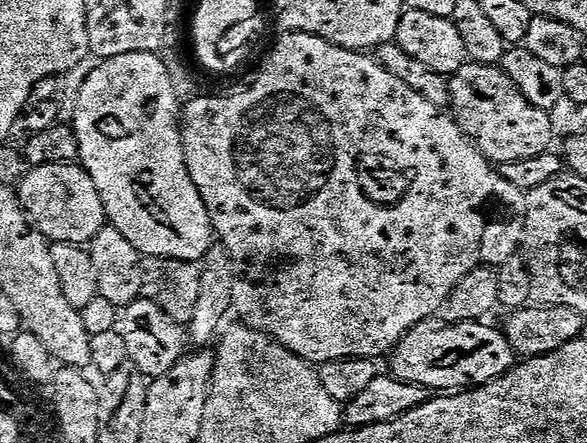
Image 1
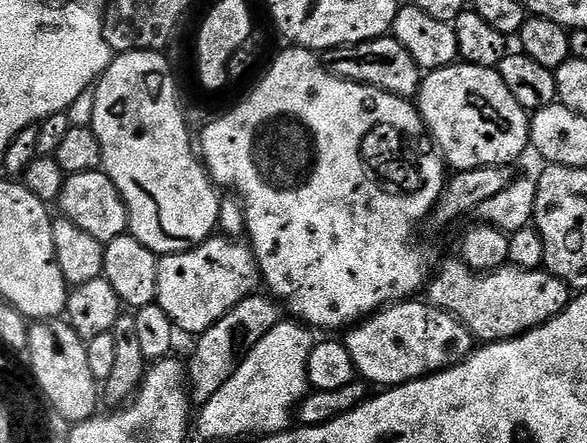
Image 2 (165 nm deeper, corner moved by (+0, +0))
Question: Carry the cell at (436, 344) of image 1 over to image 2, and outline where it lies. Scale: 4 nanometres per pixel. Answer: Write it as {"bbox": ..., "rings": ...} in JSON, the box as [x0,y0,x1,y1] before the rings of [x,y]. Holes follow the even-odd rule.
{"bbox":[342,298,474,386],"rings":[[[409,298],[403,302],[389,304],[365,316],[358,324],[351,325],[343,337],[342,343],[346,350],[350,350],[350,358],[356,367],[357,377],[369,385],[384,384],[380,386],[395,386],[405,384],[411,380],[421,380],[423,376],[432,376],[435,372],[444,372],[454,365],[460,364],[474,351],[474,337],[470,329],[466,327],[457,316],[449,312],[443,312],[431,302],[419,304],[419,299]]]}

